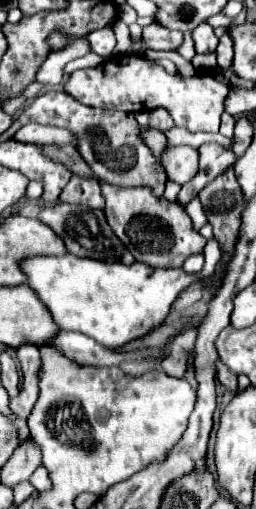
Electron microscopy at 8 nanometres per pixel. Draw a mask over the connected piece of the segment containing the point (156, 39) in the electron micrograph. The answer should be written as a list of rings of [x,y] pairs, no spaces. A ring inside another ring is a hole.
[[[151,23],[143,27],[143,41],[147,47],[157,49],[157,51],[175,51],[183,43],[183,33],[161,29],[161,25]]]

